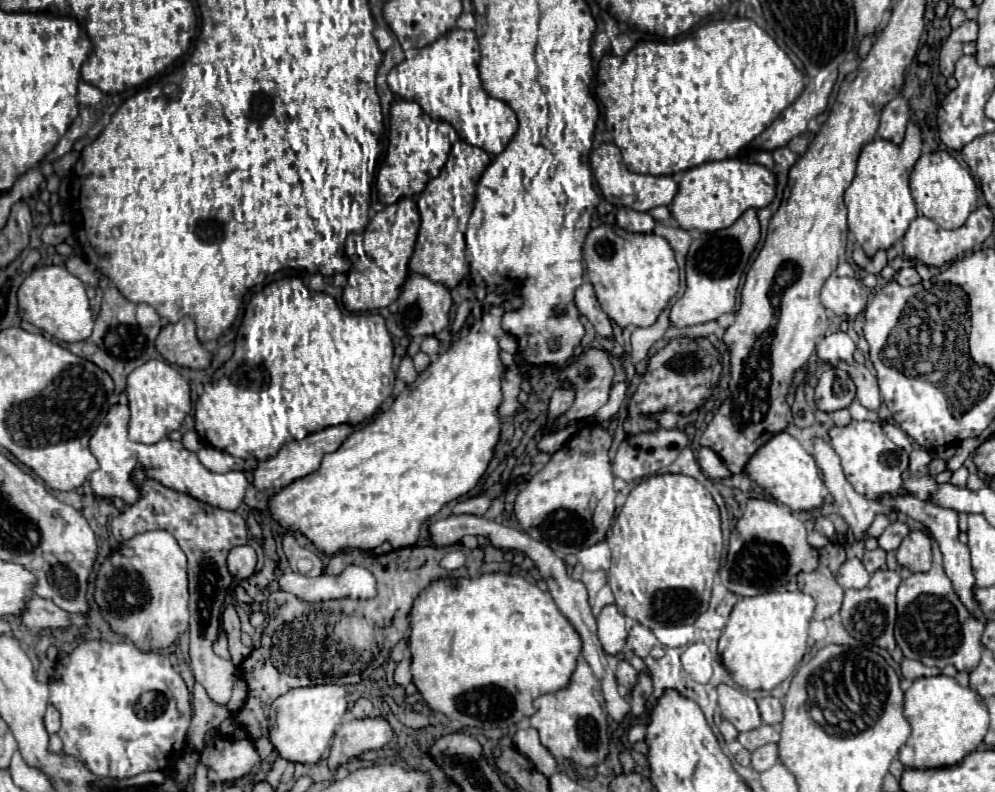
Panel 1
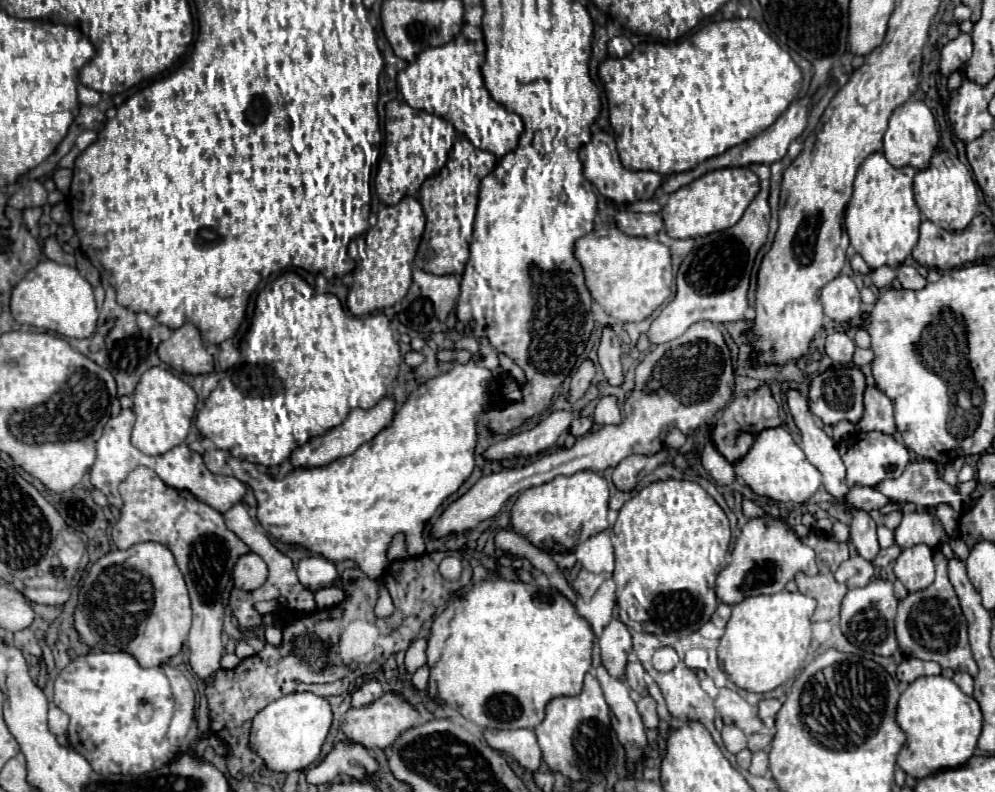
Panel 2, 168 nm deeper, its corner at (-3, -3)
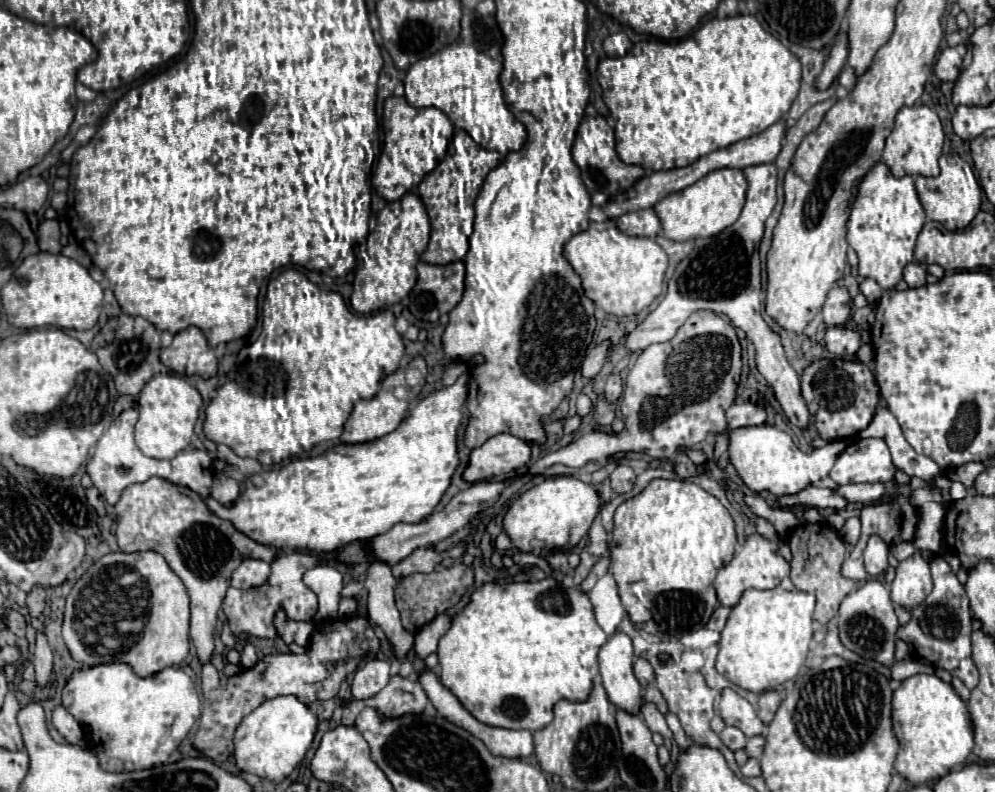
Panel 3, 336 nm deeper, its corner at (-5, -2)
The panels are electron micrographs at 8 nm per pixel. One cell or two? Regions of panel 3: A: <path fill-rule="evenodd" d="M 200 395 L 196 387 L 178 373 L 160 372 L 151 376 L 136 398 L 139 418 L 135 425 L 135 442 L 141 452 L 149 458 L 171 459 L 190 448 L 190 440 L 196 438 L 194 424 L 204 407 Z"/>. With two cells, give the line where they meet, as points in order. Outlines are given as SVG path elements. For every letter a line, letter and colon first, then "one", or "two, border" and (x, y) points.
A: one

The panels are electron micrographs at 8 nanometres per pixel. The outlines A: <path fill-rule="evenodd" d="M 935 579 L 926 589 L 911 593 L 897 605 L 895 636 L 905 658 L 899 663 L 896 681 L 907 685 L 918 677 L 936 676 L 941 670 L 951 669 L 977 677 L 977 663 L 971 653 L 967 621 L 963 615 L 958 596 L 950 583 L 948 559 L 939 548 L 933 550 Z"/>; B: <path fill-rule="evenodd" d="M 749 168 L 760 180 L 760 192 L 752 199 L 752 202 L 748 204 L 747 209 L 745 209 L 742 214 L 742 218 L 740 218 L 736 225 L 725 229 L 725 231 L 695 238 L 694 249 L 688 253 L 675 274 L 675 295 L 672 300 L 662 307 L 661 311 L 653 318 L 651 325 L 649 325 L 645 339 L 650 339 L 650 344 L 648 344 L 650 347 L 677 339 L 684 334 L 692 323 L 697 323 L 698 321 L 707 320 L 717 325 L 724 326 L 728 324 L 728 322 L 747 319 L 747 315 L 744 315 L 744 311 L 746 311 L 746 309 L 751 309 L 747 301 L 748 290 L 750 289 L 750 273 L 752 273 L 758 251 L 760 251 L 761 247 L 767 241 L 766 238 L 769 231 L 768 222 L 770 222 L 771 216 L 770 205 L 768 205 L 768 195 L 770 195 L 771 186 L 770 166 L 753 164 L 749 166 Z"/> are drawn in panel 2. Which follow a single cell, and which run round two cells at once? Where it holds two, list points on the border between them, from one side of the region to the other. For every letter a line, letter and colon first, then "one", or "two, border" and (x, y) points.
A: two, border (905, 658), (911, 656), (922, 660), (933, 660), (941, 669)
B: one

